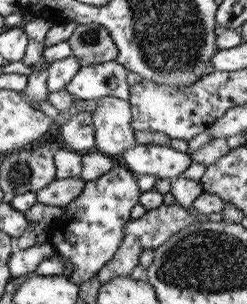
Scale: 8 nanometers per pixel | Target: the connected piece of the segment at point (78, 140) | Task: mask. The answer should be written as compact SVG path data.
M74 113L59 130L62 148L87 151L95 147L94 130L90 114Z

